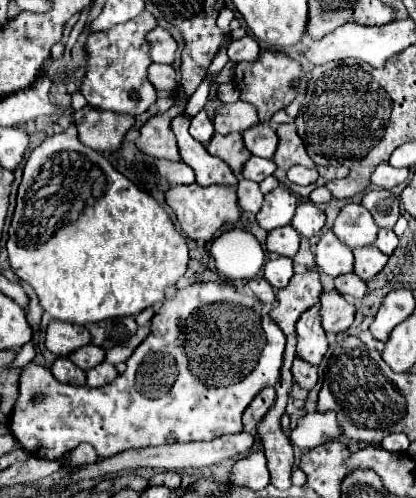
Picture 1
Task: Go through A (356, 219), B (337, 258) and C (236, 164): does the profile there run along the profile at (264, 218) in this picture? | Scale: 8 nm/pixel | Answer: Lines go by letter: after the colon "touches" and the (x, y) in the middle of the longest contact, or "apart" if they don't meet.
A: apart
B: apart
C: apart

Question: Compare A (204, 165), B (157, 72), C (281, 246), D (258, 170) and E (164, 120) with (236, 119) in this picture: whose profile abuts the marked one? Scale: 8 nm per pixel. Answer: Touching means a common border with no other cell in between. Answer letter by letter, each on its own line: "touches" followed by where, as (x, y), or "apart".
A: apart
B: apart
C: apart
D: apart
E: apart

